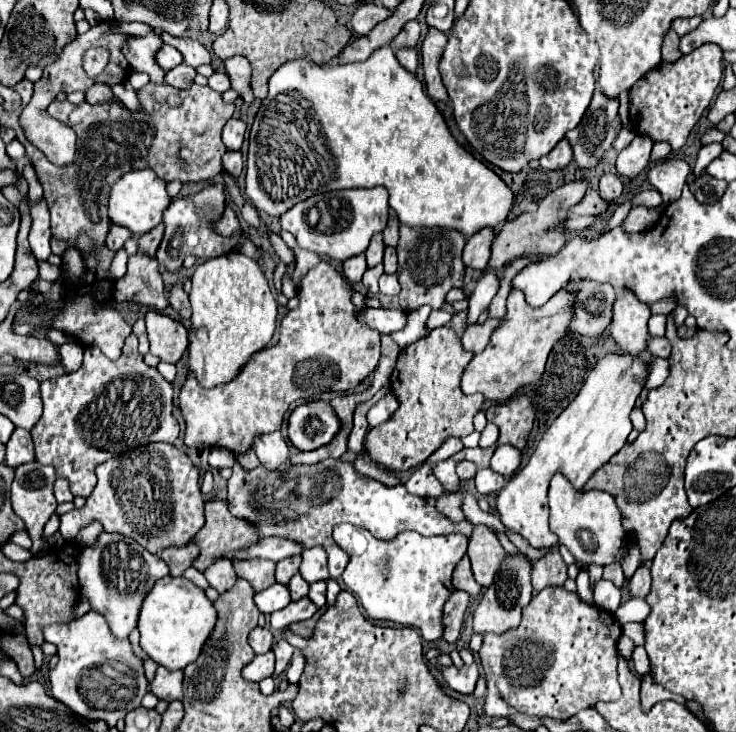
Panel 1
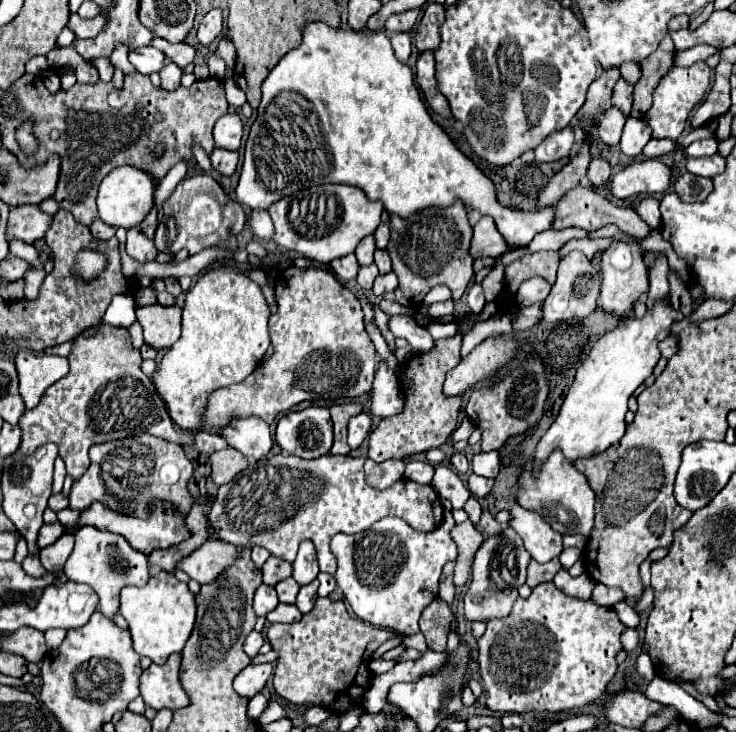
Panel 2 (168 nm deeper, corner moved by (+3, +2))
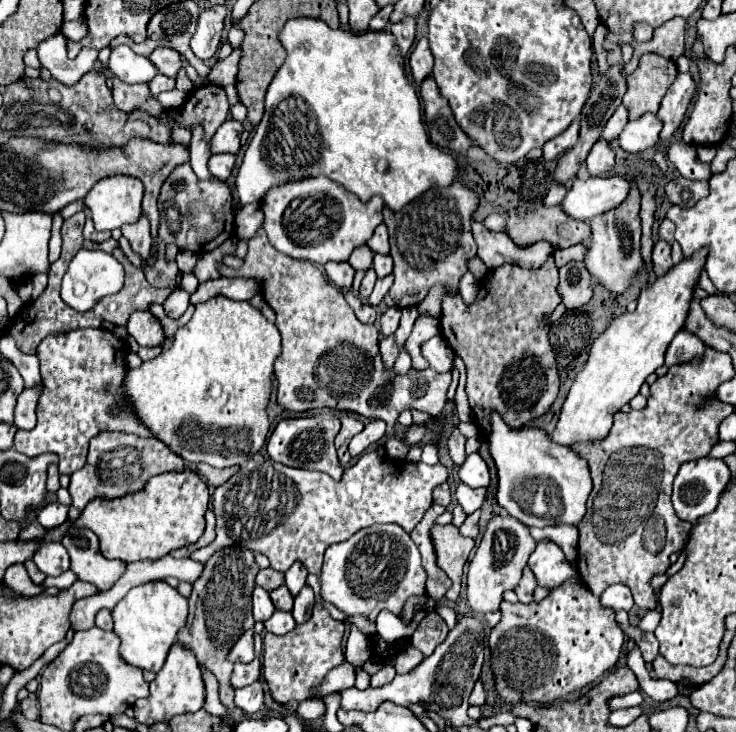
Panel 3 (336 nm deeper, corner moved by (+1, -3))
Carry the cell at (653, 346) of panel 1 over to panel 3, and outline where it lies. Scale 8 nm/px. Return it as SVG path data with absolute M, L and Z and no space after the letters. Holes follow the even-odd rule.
M680 330L666 350L666 366L694 362L696 356L700 362L704 356L704 342L698 336L694 336L692 332Z

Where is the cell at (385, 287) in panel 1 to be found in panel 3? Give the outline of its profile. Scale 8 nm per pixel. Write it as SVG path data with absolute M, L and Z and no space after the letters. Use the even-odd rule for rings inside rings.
M384 276L384 278L378 278L376 280L376 284L374 284L374 290L372 290L372 294L368 296L368 302L372 304L372 306L378 306L378 302L388 294L388 290L390 290L390 286L392 286L392 282L394 282L394 278L392 276Z

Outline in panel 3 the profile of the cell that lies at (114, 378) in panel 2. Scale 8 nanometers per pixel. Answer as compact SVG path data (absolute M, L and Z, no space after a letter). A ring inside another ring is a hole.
M82 328L72 330L66 334L52 334L46 336L40 342L40 348L36 350L36 356L40 360L40 374L42 374L42 394L38 398L38 424L34 430L18 430L14 436L14 448L28 458L36 458L40 454L52 452L60 458L60 474L72 474L78 468L84 466L86 454L88 454L88 442L92 436L104 432L104 430L120 430L128 434L136 434L142 438L152 438L152 432L144 428L130 410L128 404L122 402L122 396L118 394L118 388L126 374L126 344L124 340L118 340L112 332L104 328ZM104 386L112 386L112 392L106 392Z

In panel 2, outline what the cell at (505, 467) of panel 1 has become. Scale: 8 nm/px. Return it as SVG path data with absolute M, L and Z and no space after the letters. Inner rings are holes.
M488 451L488 453L478 453L472 459L472 471L482 477L496 477L500 471L500 453L498 451Z

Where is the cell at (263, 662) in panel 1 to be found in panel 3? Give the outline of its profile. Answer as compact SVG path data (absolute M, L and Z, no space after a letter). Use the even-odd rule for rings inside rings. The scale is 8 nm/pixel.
M256 680L256 684L250 684L246 688L236 690L234 704L236 704L236 708L240 708L240 710L244 710L248 714L258 712L264 706L264 690L262 690L262 684Z

